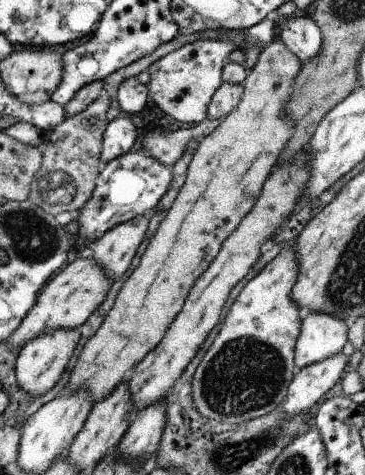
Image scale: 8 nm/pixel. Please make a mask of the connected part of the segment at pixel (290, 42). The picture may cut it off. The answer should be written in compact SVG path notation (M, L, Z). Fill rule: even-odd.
M305 16L286 17L277 23L276 37L280 38L302 65L312 60L322 48L320 30Z

